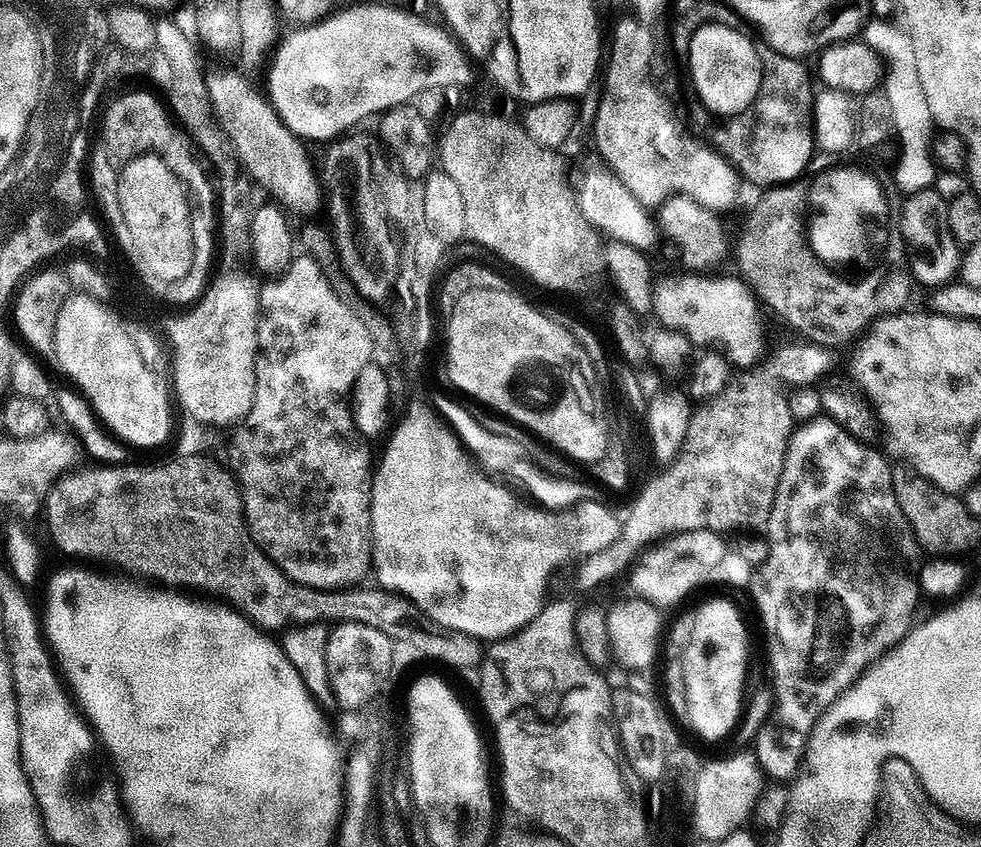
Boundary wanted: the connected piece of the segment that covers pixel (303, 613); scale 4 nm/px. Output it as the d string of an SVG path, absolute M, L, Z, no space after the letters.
M179 460L179 463L163 464L128 464L121 463L119 466L92 466L89 472L75 471L73 474L61 477L46 493L46 501L48 500L48 532L52 535L52 540L61 548L62 551L72 556L96 556L104 557L108 560L114 560L123 564L125 569L130 569L135 565L138 568L144 568L145 571L156 572L159 576L188 576L192 583L206 584L210 588L220 588L220 591L227 592L240 604L240 607L248 609L252 613L252 623L258 628L265 630L273 630L272 628L285 629L291 622L343 622L352 621L354 623L362 623L363 626L372 626L376 630L382 631L383 634L389 636L393 642L401 640L404 644L409 644L416 652L421 652L424 656L429 656L432 660L437 660L440 664L445 664L448 668L472 668L479 669L482 663L482 644L476 637L466 634L465 632L455 632L449 628L441 628L439 624L425 616L414 601L407 600L406 597L400 596L396 592L390 592L386 588L379 586L371 586L372 588L364 588L365 586L353 586L351 588L341 588L339 590L325 590L323 588L311 588L305 584L295 584L289 576L280 570L280 567L271 560L266 553L258 547L254 542L254 538L248 533L248 525L244 523L244 503L242 499L237 499L236 489L232 488L232 482L228 476L221 472L216 465L205 463L204 460Z

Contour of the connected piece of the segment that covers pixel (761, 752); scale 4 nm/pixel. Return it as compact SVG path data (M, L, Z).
M820 414L813 419L805 420L793 427L792 436L788 439L786 458L782 466L782 478L778 482L778 490L774 494L774 506L768 515L766 539L772 547L772 560L768 560L768 568L756 576L756 593L750 597L756 604L756 612L760 615L760 624L764 627L764 644L768 647L768 668L772 671L772 696L776 701L772 704L772 713L768 721L756 732L754 751L756 761L760 763L765 777L776 782L788 782L800 770L800 761L804 759L804 751L808 745L810 734L818 722L818 718L853 684L874 661L884 653L896 647L914 627L912 615L916 612L916 603L922 600L918 573L922 567L922 549L916 540L910 522L906 522L906 514L902 514L902 506L898 506L898 498L894 498L894 482L892 481L893 465L883 451L875 452L864 445L863 439L852 436L836 420Z

